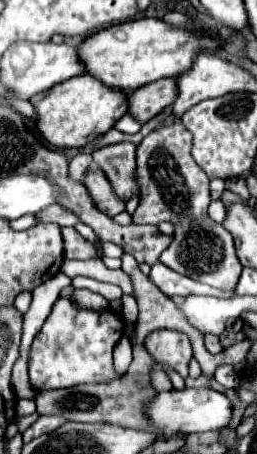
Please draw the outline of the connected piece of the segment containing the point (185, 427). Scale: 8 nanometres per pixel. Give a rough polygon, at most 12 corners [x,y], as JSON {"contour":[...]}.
{"contour":[[213,389],[155,395],[147,419],[165,437],[221,429],[229,399]]}

